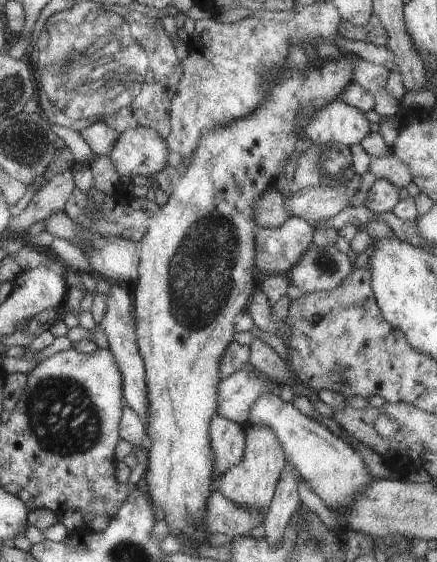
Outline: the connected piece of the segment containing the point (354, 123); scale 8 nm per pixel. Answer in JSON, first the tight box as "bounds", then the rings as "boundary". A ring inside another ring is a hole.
{"bounds":[302,99,369,146],"boundary":[[[336,99],[325,108],[318,109],[302,131],[311,145],[339,143],[351,146],[359,144],[369,133],[369,124],[364,112]]]}

